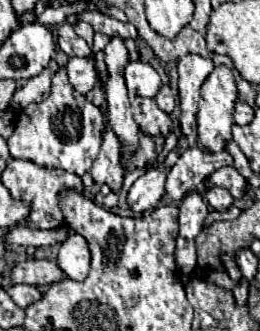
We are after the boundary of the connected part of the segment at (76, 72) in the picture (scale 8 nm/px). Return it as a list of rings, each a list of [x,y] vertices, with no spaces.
[[[71,57],[67,63],[69,81],[79,93],[89,93],[97,85],[95,61],[91,57]]]

